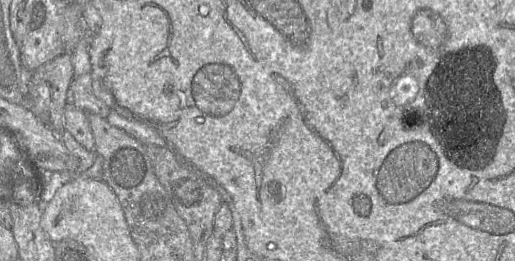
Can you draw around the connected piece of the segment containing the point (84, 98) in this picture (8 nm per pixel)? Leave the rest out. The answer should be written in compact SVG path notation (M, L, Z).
M90 73L73 79L67 93L67 100L68 103L72 102L78 109L86 113L97 114L102 118L106 118L111 110L102 100L95 96Z

